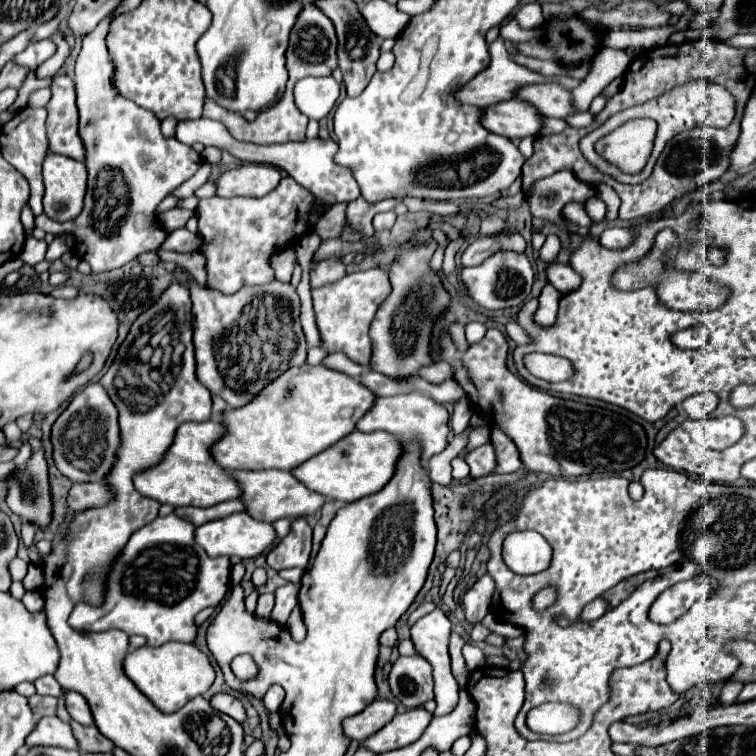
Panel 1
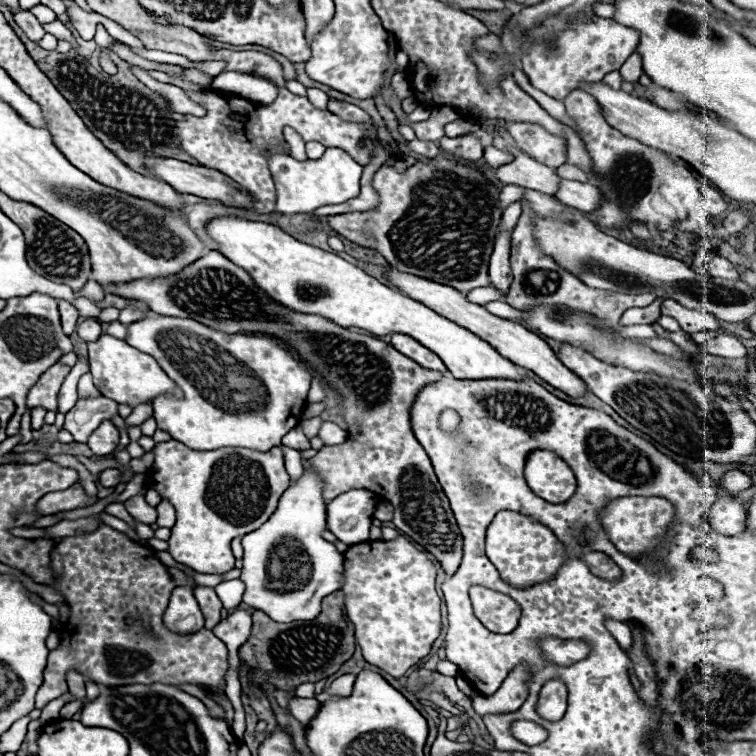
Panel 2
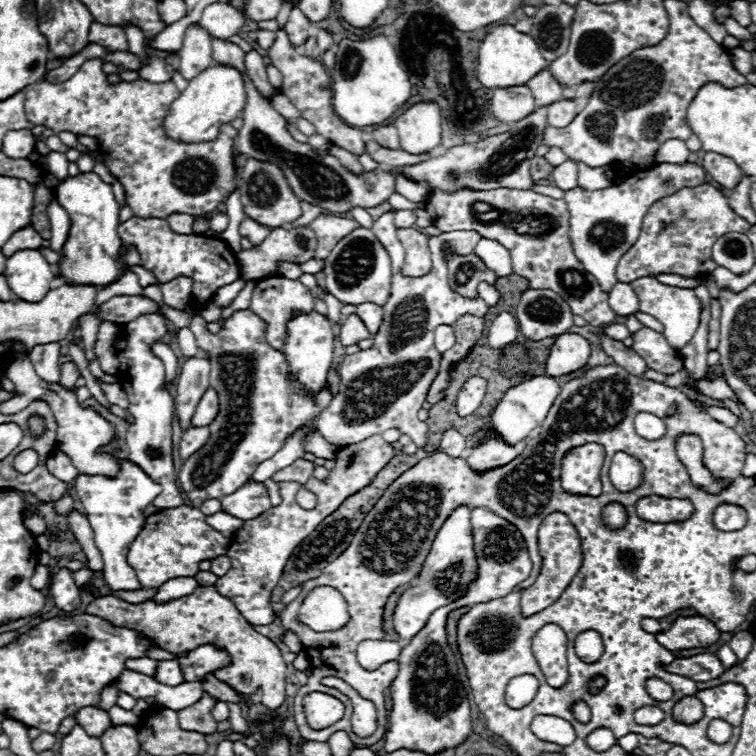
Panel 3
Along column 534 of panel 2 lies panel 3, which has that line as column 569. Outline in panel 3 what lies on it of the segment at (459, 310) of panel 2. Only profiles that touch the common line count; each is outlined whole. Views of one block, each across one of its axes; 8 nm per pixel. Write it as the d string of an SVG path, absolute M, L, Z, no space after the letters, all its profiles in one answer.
M560 334L550 350L546 362L546 374L556 378L576 372L582 366L586 366L588 356L590 356L590 344L586 338L578 334Z

